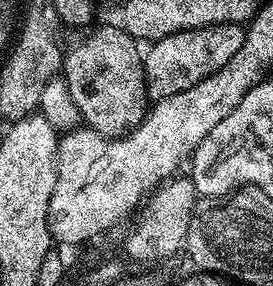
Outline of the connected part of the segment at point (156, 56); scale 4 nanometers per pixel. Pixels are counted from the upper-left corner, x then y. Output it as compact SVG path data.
M215 24L194 30L182 30L170 34L166 38L155 41L152 48L143 53L144 83L148 87L148 95L153 101L165 100L168 96L182 94L182 90L190 90L190 86L198 86L202 78L210 78L234 54L238 54L244 41L244 28L238 24Z

